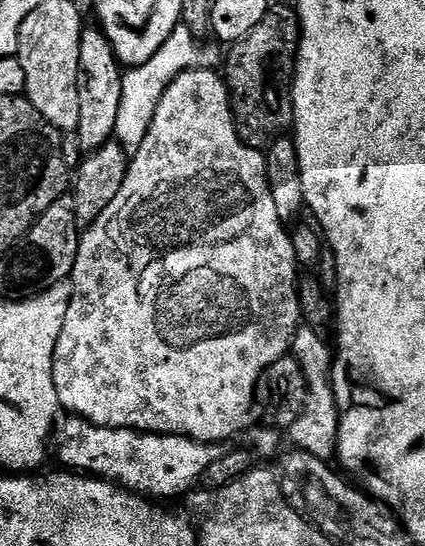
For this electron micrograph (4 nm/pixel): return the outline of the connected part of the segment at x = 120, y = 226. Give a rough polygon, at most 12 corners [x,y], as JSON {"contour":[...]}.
{"contour":[[217,70],[83,230],[61,410],[225,443],[302,324]]}

